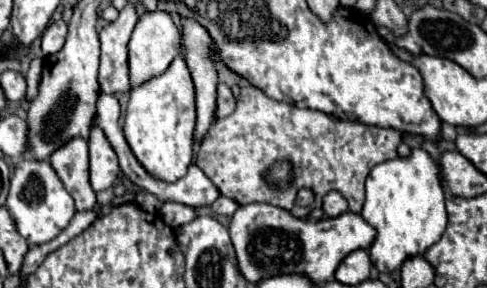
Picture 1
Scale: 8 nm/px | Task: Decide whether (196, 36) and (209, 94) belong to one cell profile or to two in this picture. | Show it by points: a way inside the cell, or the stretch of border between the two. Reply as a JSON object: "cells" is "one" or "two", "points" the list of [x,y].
{"cells":"one","points":[[201,65]]}

